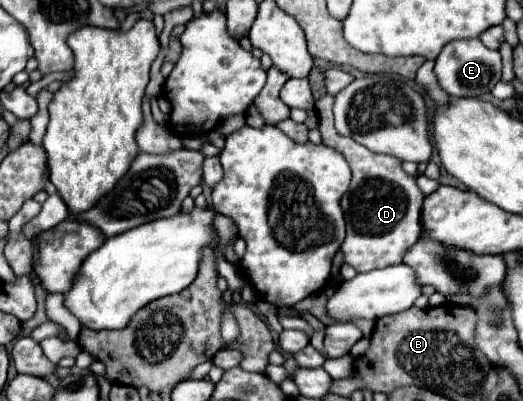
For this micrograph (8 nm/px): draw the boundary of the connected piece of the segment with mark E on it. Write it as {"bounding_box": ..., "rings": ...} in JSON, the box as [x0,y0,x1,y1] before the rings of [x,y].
{"bounding_box":[435,39,501,97],"rings":[[[479,39],[451,41],[437,57],[435,75],[441,89],[451,97],[481,97],[501,81],[501,55],[483,47]]]}

